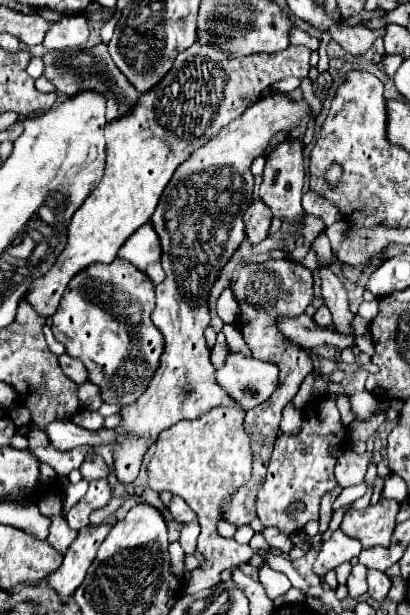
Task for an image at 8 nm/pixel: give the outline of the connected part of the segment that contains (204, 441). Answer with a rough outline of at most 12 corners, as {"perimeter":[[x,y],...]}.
{"perimeter":[[217,406],[159,434],[149,488],[199,516],[187,594],[255,550],[217,534],[251,478],[245,412]]}

